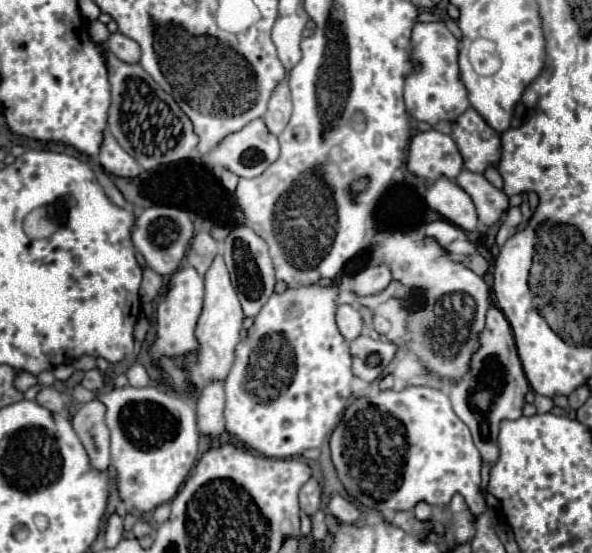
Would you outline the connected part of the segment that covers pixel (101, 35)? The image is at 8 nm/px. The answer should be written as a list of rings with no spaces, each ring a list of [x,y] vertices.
[[[93,20],[89,24],[89,34],[91,34],[91,40],[97,42],[97,44],[105,44],[105,40],[109,38],[109,30],[107,30],[107,24],[99,22],[99,20]]]

